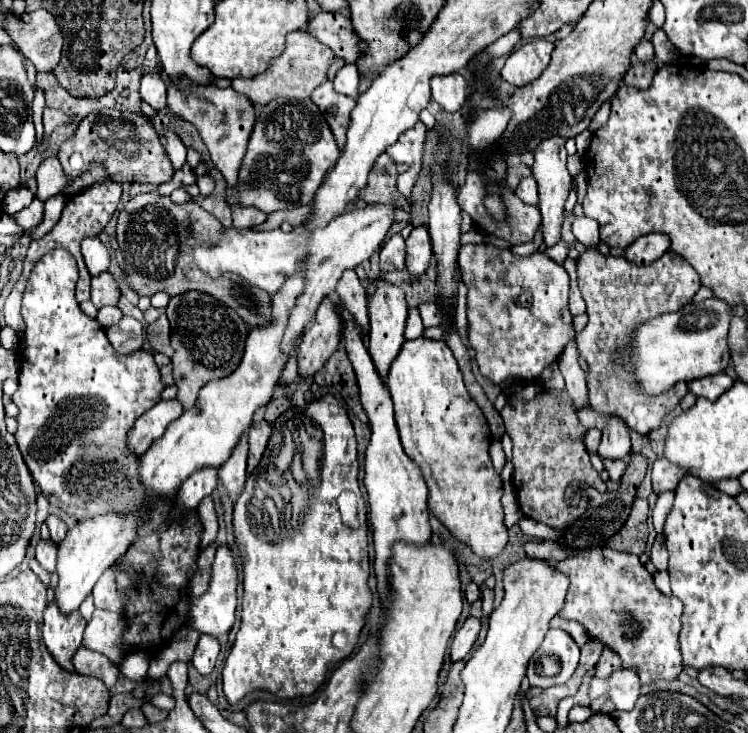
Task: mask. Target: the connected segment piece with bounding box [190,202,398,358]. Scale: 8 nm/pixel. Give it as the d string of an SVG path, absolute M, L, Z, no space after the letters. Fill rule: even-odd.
M390 202L368 204L362 210L344 212L330 220L324 228L316 228L312 232L308 232L306 228L294 228L288 234L284 234L282 230L260 232L228 228L216 246L194 246L190 248L190 254L194 262L200 266L200 270L204 270L206 274L238 274L250 284L266 290L270 296L274 296L282 288L286 278L296 274L298 264L304 264L304 290L302 294L298 294L296 304L288 314L288 324L280 346L282 354L290 358L290 354L298 348L298 340L302 340L306 328L312 324L320 302L336 290L342 272L348 268L356 268L380 248L390 226L394 224L396 210L396 204Z

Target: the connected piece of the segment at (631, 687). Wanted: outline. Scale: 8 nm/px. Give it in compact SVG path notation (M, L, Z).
M618 668L608 678L594 678L590 684L590 698L608 696L608 700L618 708L630 712L640 696L640 678L634 668Z

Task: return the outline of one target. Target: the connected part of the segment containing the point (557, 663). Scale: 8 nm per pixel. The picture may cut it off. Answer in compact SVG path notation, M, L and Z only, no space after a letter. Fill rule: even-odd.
M550 628L542 646L530 658L528 680L530 686L550 688L556 684L566 684L578 666L580 648L572 636L564 630Z

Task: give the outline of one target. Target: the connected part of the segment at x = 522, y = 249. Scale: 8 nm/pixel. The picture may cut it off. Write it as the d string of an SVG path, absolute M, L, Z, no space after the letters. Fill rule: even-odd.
M542 228L536 232L534 240L530 240L530 242L526 242L526 244L518 244L518 246L514 246L512 252L514 252L516 256L530 256L530 254L534 254L540 246L542 246Z

